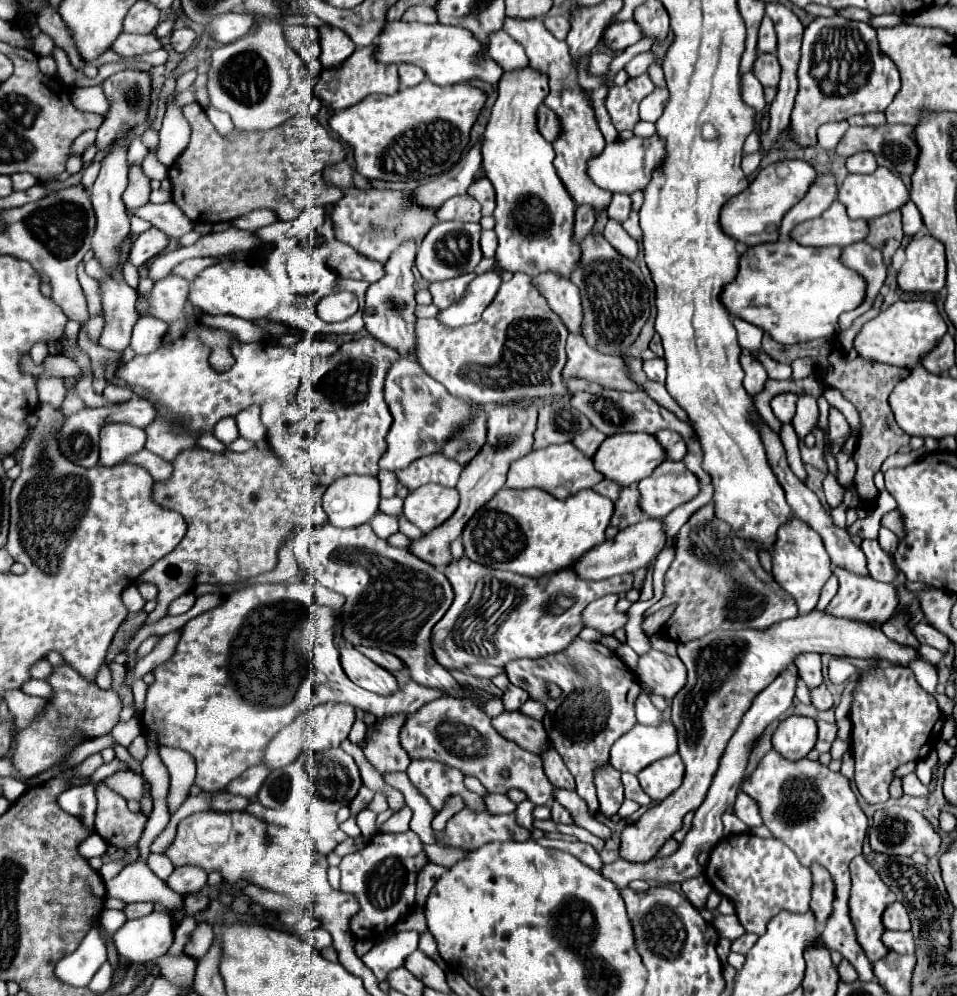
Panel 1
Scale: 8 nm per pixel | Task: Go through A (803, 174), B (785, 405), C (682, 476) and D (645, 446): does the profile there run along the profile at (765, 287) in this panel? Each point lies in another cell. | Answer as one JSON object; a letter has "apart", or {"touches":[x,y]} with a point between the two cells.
{"A":{"touches":[764,242]},"B":"apart","C":"apart","D":"apart"}

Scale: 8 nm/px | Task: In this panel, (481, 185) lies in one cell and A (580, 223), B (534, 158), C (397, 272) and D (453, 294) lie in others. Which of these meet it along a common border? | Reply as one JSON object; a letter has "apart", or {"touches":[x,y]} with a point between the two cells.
{"A":"apart","B":{"touches":[494,191]},"C":"apart","D":"apart"}

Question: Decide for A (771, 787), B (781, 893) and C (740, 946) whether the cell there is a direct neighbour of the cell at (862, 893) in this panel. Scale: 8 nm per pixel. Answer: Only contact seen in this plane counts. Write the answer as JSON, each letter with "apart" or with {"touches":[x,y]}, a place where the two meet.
{"A":{"touches":[849,910]},"B":"apart","C":"apart"}

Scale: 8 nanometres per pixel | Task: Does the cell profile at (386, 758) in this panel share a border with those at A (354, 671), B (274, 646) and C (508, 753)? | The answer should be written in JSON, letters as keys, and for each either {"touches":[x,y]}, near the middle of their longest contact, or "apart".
{"A":"apart","B":{"touches":[392,716]},"C":{"touches":[401,743]}}

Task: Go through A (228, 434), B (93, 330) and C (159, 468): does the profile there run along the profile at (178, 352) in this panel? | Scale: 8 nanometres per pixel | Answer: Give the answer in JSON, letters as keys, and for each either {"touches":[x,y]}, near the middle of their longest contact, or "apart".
{"A":{"touches":[220,420]},"B":"apart","C":{"touches":[157,455]}}

